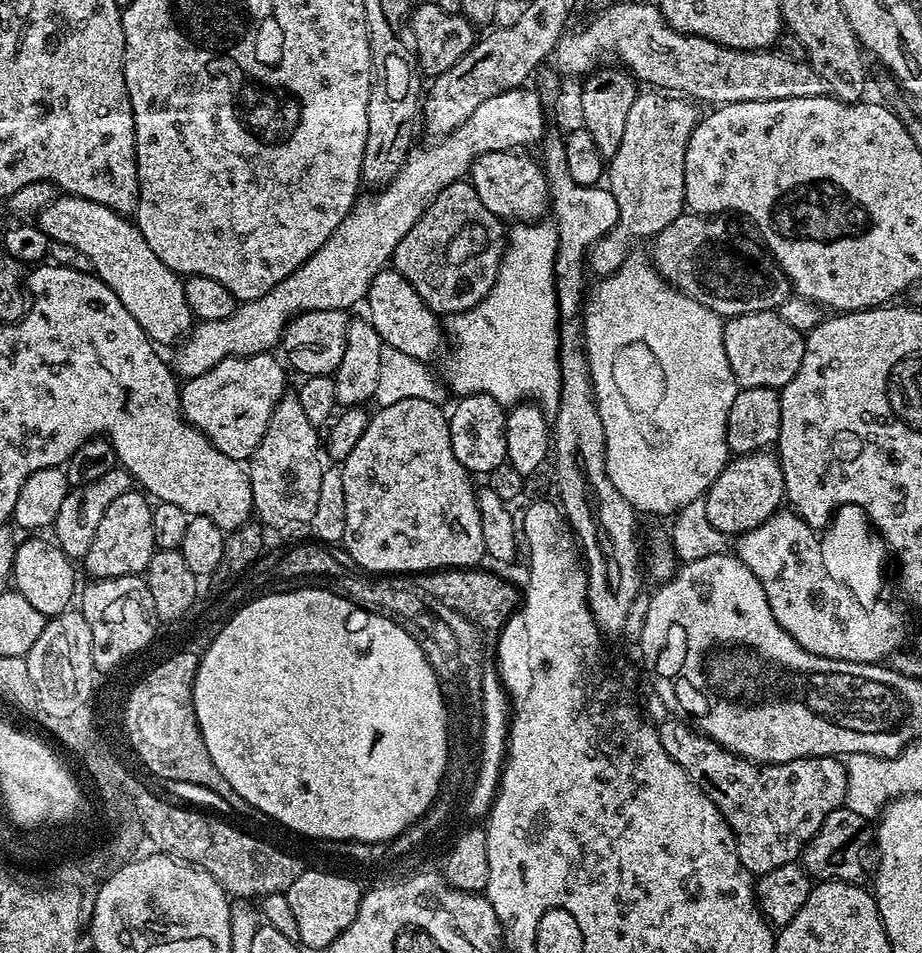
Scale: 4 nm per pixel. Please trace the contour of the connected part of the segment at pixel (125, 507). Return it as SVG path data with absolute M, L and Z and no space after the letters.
M130 490L121 494L119 498L114 498L114 502L110 502L102 523L94 533L94 543L90 545L90 550L82 561L82 568L89 572L92 580L147 573L150 558L158 551L154 542L152 509L149 497L140 490Z

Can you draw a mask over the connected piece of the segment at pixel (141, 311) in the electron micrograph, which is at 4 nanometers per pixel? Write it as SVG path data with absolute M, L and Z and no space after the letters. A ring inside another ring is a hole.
M60 194L50 202L50 206L46 206L46 210L40 212L38 227L47 234L49 241L66 242L66 246L82 250L82 254L90 258L95 275L99 276L102 282L106 282L106 286L110 286L114 294L118 294L118 302L122 302L122 306L130 310L134 322L138 322L138 326L142 326L142 330L157 345L175 345L192 331L194 317L186 302L184 280L177 273L171 272L162 262L162 258L158 258L158 254L154 254L154 250L146 246L146 238L142 238L139 228L127 215L110 210L98 202L90 202L81 196Z

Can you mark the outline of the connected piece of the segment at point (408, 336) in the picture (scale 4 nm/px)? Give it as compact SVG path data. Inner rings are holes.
M385 270L377 274L374 282L370 282L370 290L366 297L367 304L366 319L372 323L374 330L378 330L380 340L384 345L394 347L396 350L402 350L403 353L414 359L431 362L430 360L439 354L444 340L446 344L446 332L442 327L441 317L432 312L430 306L426 306L426 302L422 302L422 298L418 298L418 290L414 290L414 286L410 286L410 282L406 282L406 278L402 278L400 272Z

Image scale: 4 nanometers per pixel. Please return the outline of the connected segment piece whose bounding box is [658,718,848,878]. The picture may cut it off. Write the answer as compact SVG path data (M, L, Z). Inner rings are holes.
M680 718L668 719L672 720L659 721L658 724L662 750L666 750L666 754L670 754L670 758L674 758L674 762L678 762L682 770L686 770L692 781L707 794L710 802L714 802L734 834L742 866L746 866L753 877L765 876L770 870L778 870L778 866L797 863L810 838L814 838L818 826L826 822L826 814L844 804L848 769L843 759L835 756L803 756L781 764L755 764L726 750L703 732L697 732L691 723Z

